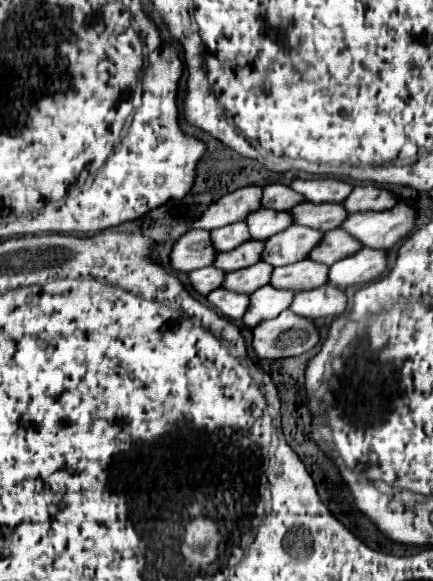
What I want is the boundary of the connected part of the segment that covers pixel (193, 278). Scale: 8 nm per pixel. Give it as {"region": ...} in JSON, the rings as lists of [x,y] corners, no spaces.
{"region":[[[208,266],[208,268],[200,268],[200,270],[190,272],[190,274],[188,274],[188,280],[190,280],[190,286],[192,286],[198,294],[206,296],[206,294],[210,294],[212,290],[220,288],[220,284],[222,284],[222,280],[224,280],[224,272],[218,270],[218,268],[214,268],[214,266]]]}

